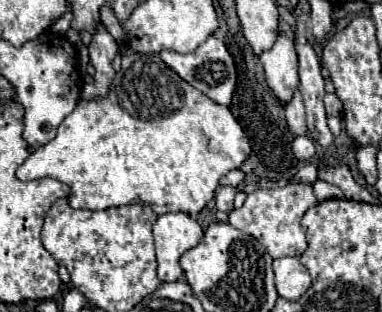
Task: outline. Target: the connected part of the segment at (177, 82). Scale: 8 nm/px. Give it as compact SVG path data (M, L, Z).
M131 53L123 57L119 81L113 81L105 97L81 99L71 115L63 119L57 137L33 151L17 169L19 181L53 177L71 187L67 197L73 209L101 211L131 203L149 205L157 215L183 211L197 217L199 211L213 199L219 179L231 169L239 169L249 157L249 139L237 119L223 105L213 103L207 95L187 85L173 73L161 57Z

